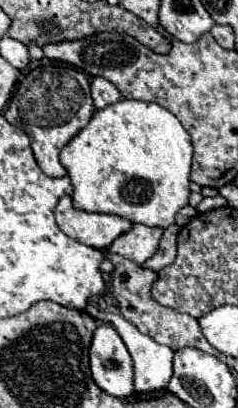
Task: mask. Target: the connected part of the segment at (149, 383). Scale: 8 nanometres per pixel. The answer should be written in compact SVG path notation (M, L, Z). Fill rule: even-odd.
M87 304L85 312L89 316L93 316L95 320L101 320L101 322L107 322L111 324L117 334L121 336L121 340L125 342L131 358L133 358L133 368L135 368L135 390L137 392L153 392L153 390L165 390L167 384L169 384L169 376L173 376L173 350L167 348L167 346L161 346L157 344L153 338L141 334L137 330L137 326L133 326L131 322L127 322L121 314L111 314L111 312L101 312L101 310L91 310L91 304Z

